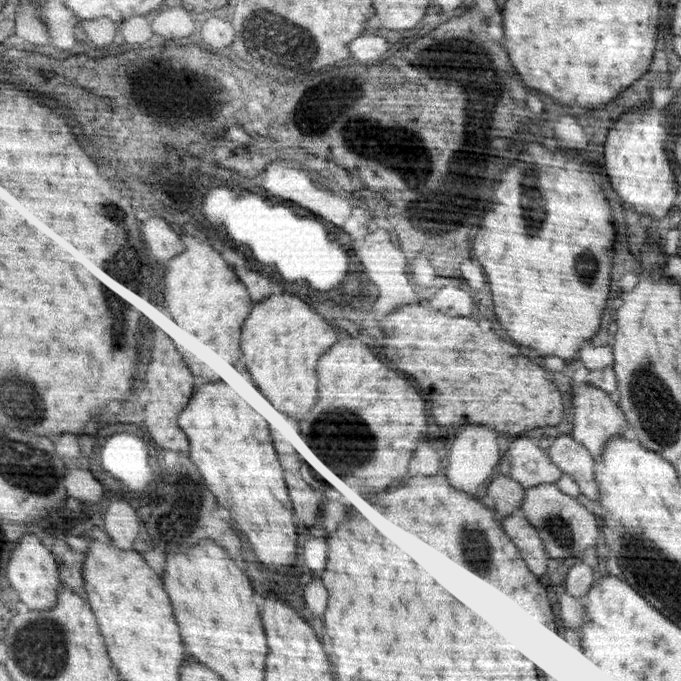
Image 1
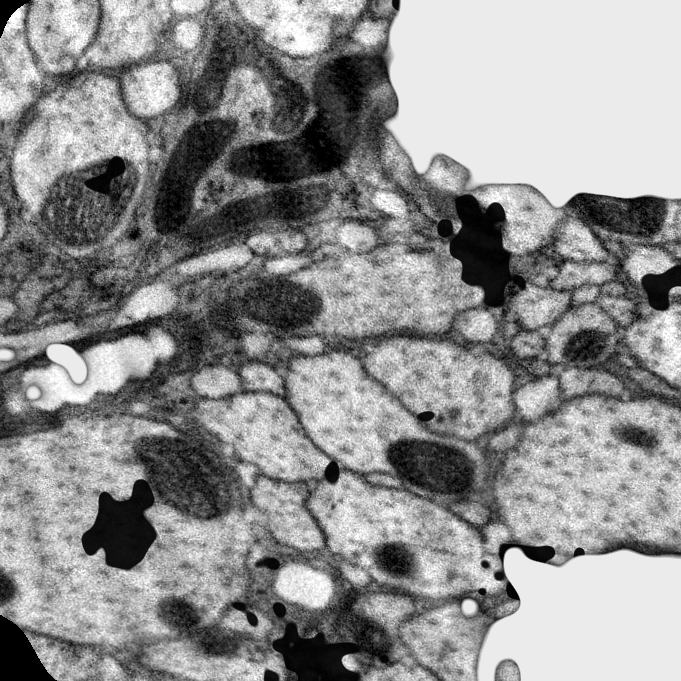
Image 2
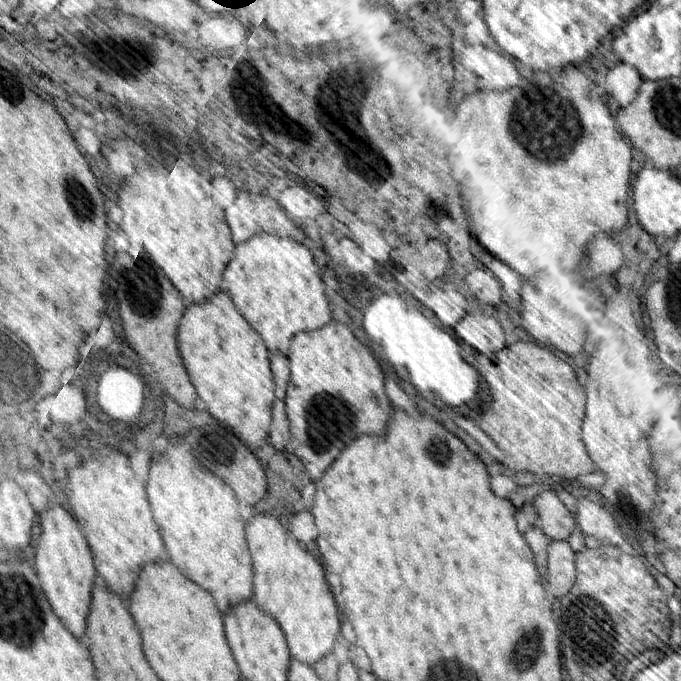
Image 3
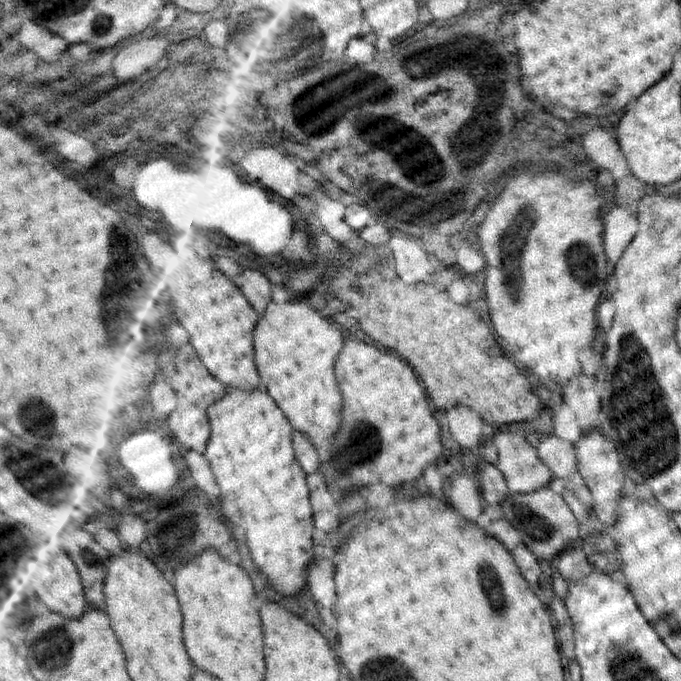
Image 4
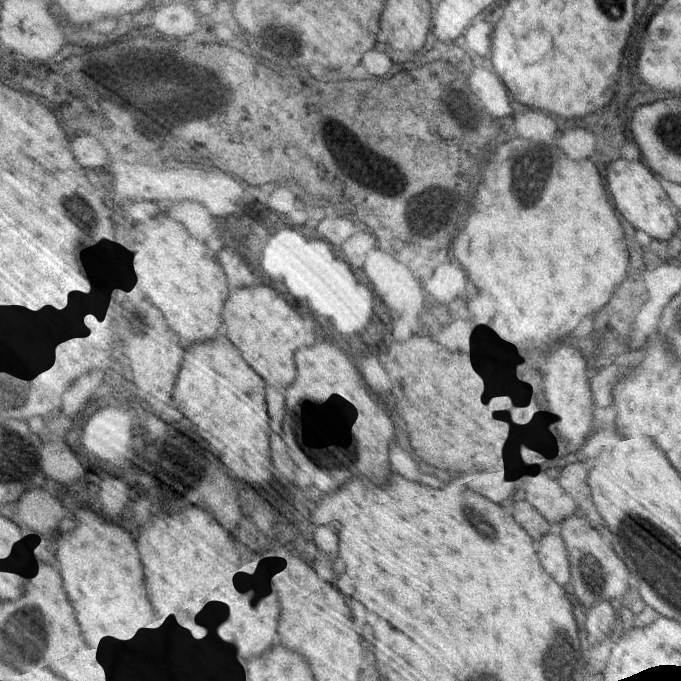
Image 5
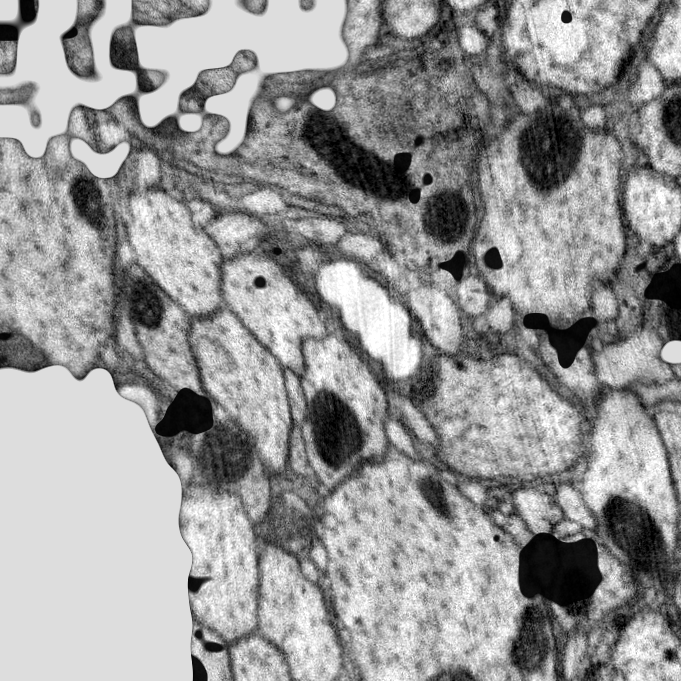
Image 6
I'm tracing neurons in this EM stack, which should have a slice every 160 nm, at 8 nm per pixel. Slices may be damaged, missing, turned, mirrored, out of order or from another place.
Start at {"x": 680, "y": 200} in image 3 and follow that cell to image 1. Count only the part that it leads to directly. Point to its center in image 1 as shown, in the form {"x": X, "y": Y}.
{"x": 636, "y": 161}

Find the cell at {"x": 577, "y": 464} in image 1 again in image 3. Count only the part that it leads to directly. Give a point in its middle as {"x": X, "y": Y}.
{"x": 594, "y": 519}

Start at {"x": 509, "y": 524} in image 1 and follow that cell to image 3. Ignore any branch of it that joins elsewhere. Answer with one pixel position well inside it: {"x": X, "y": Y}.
{"x": 562, "y": 572}

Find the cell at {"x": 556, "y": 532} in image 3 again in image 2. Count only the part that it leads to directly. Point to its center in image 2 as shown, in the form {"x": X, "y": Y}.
{"x": 537, "y": 308}

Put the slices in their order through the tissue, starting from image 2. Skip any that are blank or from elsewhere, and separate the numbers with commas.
2, 4, 1, 5, 6, 3

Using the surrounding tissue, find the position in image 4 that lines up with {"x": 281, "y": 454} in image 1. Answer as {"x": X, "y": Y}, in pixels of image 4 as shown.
{"x": 301, "y": 443}

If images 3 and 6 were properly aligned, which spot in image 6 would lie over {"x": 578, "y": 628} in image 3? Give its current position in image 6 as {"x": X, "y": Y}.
{"x": 567, "y": 617}

